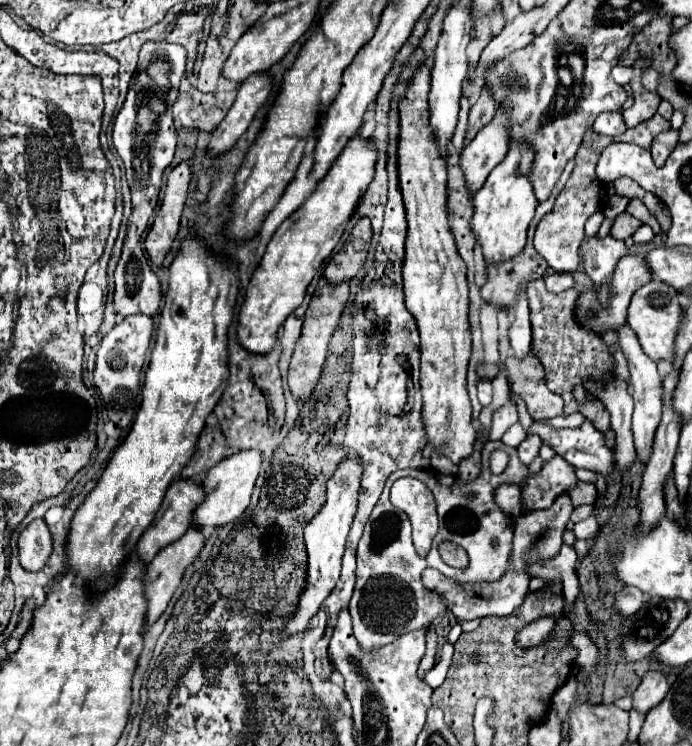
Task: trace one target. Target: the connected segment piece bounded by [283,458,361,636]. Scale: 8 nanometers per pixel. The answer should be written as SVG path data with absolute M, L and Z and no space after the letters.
M343 460L333 474L333 478L327 482L327 494L325 504L321 510L309 520L305 526L305 550L307 550L307 572L305 572L305 586L299 594L297 608L289 622L283 626L283 636L293 636L303 632L309 626L309 620L317 614L321 602L329 596L333 586L339 580L341 574L341 558L345 550L345 540L353 522L353 516L357 512L357 492L361 484L361 466L357 460Z

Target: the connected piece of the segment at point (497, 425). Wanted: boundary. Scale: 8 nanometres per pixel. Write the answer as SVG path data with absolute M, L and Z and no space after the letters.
M513 402L501 406L495 410L492 415L492 424L489 440L500 440L503 432L506 432L511 426L519 421L517 408Z

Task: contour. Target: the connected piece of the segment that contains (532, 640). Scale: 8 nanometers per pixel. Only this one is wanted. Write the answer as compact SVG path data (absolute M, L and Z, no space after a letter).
M541 617L529 624L529 630L523 628L521 634L517 634L517 646L519 648L535 648L549 642L551 632L556 625L555 617Z

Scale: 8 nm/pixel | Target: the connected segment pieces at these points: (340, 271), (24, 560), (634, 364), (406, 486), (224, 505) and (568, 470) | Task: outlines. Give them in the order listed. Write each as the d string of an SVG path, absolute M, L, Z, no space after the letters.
M359 218L343 248L327 262L325 266L327 280L329 282L351 280L363 268L369 244L371 244L371 222L367 218Z
M33 520L19 536L19 564L29 570L37 572L43 568L51 554L51 534L45 520Z
M625 324L617 330L617 338L619 338L619 344L621 344L621 350L623 354L627 356L629 360L630 371L630 394L635 402L635 412L633 412L633 436L635 436L635 448L637 448L637 454L641 456L641 460L649 460L651 456L651 446L653 446L653 436L655 436L655 430L659 426L659 420L661 420L661 406L663 406L663 388L661 388L661 376L657 372L657 362L653 362L641 348L637 336L633 334L633 330Z
M399 478L391 486L391 502L409 516L413 524L413 544L421 556L427 556L437 534L433 494L423 482L415 478Z
M241 450L231 454L229 458L221 460L217 466L213 466L205 478L201 480L201 486L205 490L205 498L203 502L193 510L193 518L191 524L195 528L217 528L217 526L225 526L233 520L237 520L249 506L251 500L251 492L257 480L261 468L261 452L259 450Z
M553 456L543 464L539 474L527 478L527 484L521 488L521 508L545 510L561 492L571 490L575 482L573 466L561 456Z

